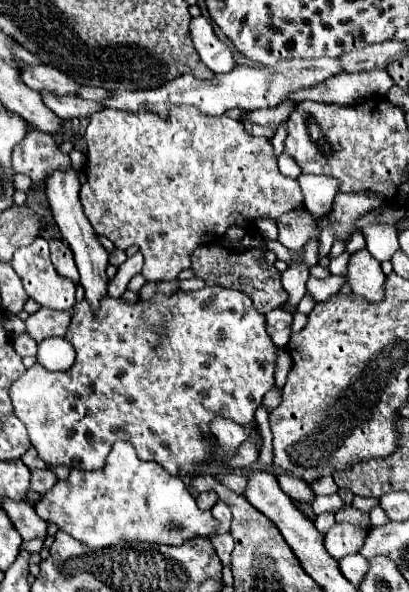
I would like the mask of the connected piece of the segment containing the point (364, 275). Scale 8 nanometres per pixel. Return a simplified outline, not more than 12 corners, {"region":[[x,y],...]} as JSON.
{"region":[[366,250],[352,254],[346,284],[368,302],[384,298],[384,272]]}

